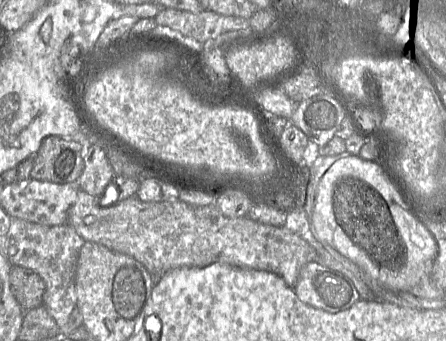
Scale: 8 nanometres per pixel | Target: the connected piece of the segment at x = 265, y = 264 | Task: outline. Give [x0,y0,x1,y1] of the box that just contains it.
[67,191,317,290]

